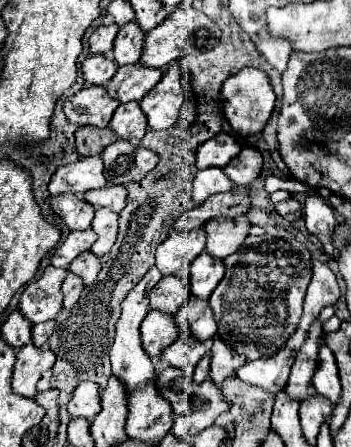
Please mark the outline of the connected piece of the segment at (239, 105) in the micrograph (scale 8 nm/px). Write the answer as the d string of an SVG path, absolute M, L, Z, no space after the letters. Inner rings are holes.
M243 68L223 82L221 102L223 102L223 114L229 120L231 128L239 136L249 136L249 134L257 134L265 128L265 124L273 112L273 106L275 106L275 92L263 70Z

